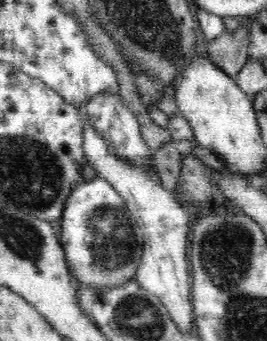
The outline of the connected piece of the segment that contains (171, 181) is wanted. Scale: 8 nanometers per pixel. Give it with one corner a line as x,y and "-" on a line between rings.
194,138
189,140
170,140
164,146
158,146
153,151
154,165
159,172
163,187
171,193
180,186
180,170
182,159
189,155
199,142

